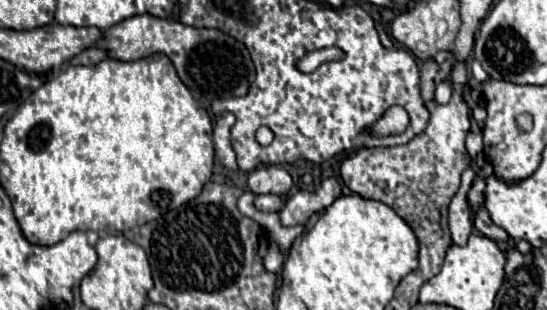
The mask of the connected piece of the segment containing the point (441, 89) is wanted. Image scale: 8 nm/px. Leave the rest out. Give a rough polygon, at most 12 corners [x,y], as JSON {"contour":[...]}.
{"contour":[[451,82],[437,84],[435,102],[447,104],[453,94]]}

